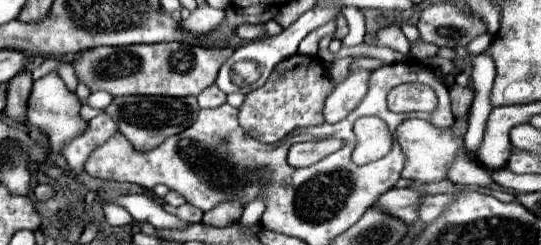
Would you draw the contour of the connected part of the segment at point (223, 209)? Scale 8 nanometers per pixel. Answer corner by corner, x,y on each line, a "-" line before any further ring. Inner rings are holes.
226,202
216,206
214,210
206,212
202,222
204,224
212,224
212,226
228,226
232,222
236,222
242,216
242,208
238,202

